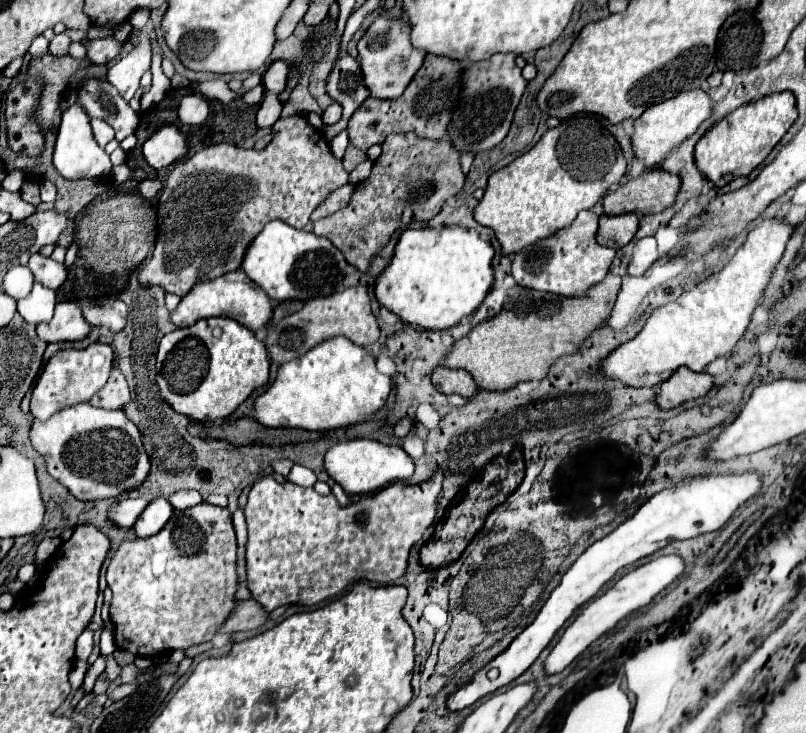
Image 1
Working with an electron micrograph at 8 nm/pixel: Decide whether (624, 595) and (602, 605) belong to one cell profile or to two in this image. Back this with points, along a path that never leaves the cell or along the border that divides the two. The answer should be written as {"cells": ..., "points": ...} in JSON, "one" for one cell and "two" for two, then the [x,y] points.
{"cells":"one","points":[[610,600]]}

